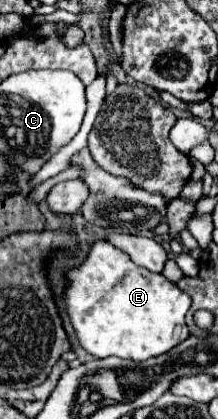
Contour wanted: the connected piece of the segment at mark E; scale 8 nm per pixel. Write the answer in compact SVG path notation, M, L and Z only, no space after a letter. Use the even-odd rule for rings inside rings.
M98 241L92 247L86 263L82 263L78 269L68 271L68 279L70 279L70 287L66 291L68 315L72 319L72 325L82 347L98 359L114 355L130 361L144 361L168 353L172 347L176 347L190 335L186 325L186 313L192 303L190 297L184 291L180 291L176 283L168 281L164 275L152 273L136 265L122 249L116 249L108 241Z

